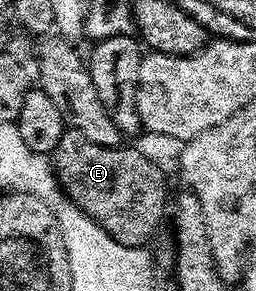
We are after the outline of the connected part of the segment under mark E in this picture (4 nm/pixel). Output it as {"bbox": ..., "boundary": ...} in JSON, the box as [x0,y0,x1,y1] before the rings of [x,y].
{"bbox":[52,127,166,247],"boundary":[[[70,127],[63,130],[52,164],[63,192],[114,240],[125,247],[147,244],[162,219],[166,199],[164,173],[148,156],[128,147],[96,145]]]}

